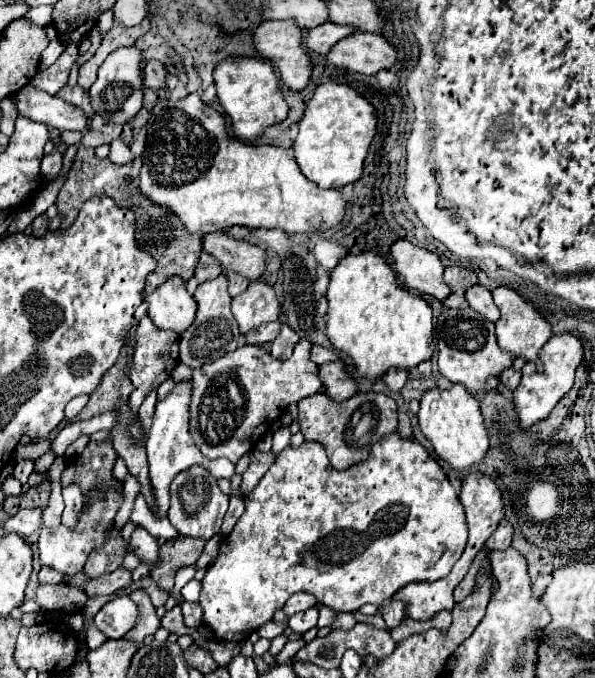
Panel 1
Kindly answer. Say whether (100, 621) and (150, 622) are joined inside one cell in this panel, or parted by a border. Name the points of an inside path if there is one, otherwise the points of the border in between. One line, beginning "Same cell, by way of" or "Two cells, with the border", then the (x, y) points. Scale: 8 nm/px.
Two cells, with the border (124, 639), (124, 636), (134, 627), (138, 617), (136, 603), (130, 598), (130, 595)

